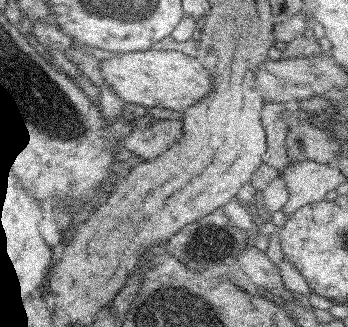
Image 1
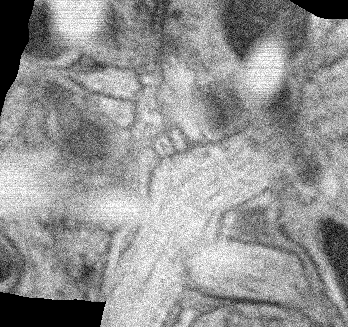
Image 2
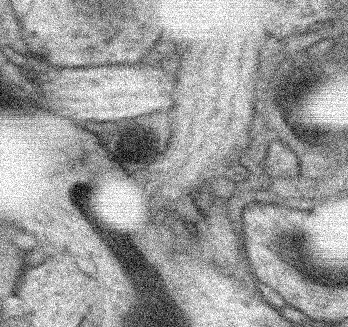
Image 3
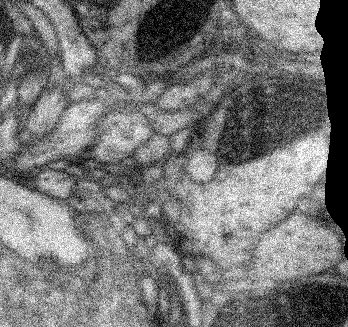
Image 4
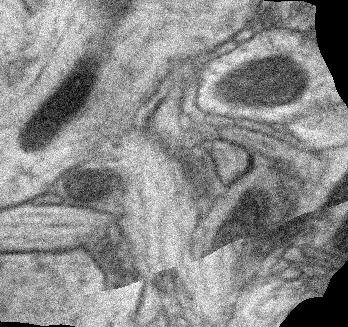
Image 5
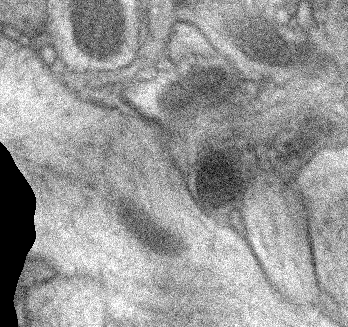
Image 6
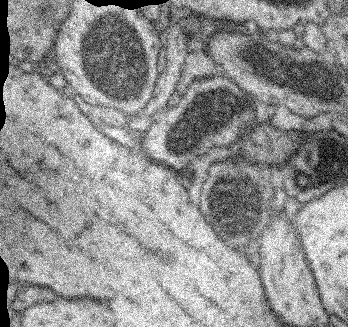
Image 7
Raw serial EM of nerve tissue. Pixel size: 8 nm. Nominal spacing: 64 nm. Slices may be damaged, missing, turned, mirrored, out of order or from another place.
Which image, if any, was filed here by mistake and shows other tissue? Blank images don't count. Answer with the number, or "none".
4

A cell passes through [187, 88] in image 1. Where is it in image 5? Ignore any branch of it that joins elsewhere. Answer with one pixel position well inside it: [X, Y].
[54, 226]

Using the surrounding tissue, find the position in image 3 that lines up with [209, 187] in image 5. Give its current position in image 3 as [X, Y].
[260, 135]

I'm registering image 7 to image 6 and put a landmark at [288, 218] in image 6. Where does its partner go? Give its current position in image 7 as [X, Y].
[294, 246]

